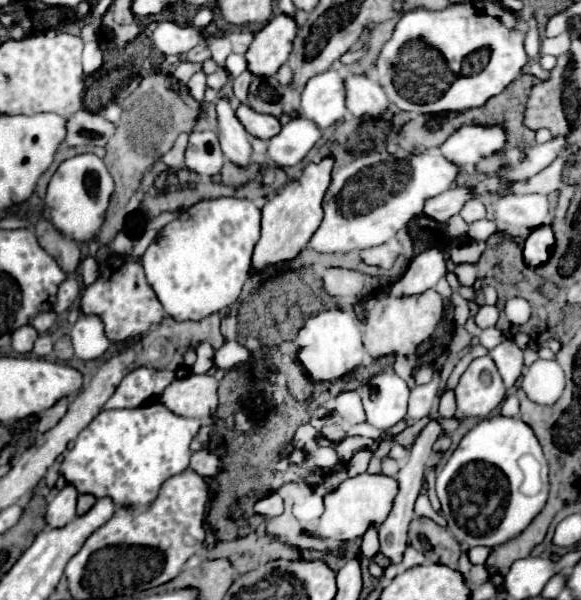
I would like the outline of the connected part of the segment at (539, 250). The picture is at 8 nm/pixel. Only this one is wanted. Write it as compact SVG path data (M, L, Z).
M541 226L533 230L523 246L523 258L527 266L541 266L549 260L553 248L553 230L549 226Z

